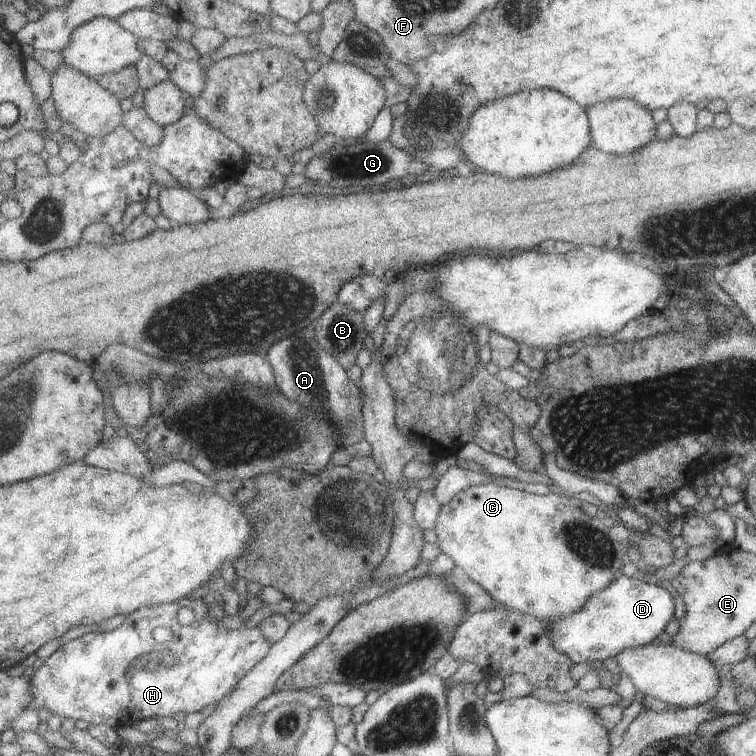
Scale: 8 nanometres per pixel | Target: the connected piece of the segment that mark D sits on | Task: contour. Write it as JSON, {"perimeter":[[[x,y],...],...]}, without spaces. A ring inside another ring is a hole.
{"perimeter":[[[619,575],[614,578],[605,588],[591,595],[586,603],[573,611],[571,615],[564,616],[564,619],[553,619],[545,625],[551,633],[553,646],[561,653],[565,653],[572,662],[591,663],[595,660],[602,661],[609,656],[620,653],[629,647],[640,647],[649,644],[660,632],[663,632],[665,624],[673,616],[673,600],[666,589],[658,584],[650,585],[641,580],[640,576],[625,577]]]}

